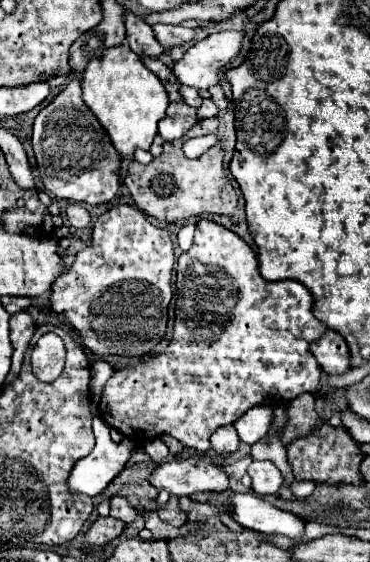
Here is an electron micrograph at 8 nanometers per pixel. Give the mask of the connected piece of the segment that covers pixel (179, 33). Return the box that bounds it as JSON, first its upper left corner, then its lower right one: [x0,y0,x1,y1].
[153,23,195,51]

